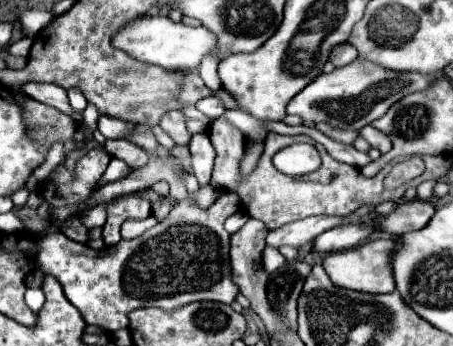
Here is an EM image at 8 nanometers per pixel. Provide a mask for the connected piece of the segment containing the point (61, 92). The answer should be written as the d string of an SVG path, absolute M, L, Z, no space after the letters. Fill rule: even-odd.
M24 83L20 89L22 89L24 95L28 95L36 101L42 101L50 107L60 109L62 113L68 113L76 121L82 121L82 115L72 111L72 107L68 103L68 97L66 97L66 89L62 89L58 85L52 85L52 83Z

